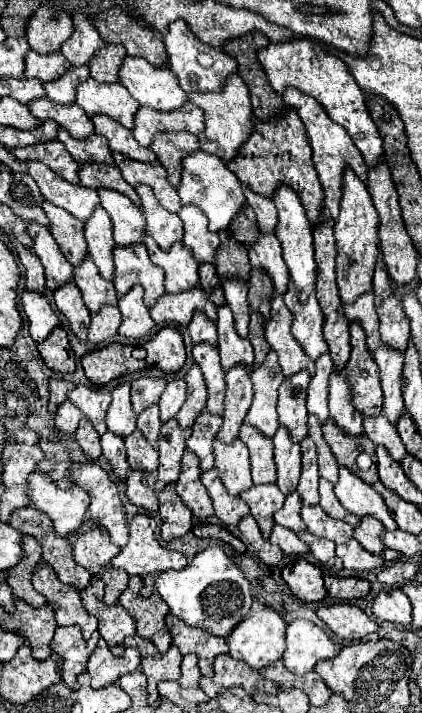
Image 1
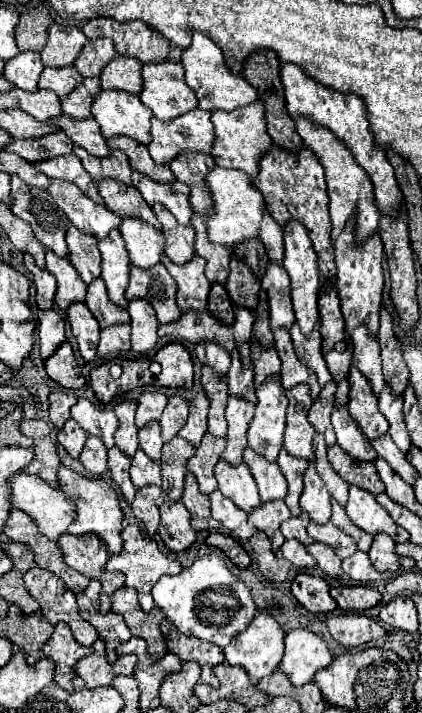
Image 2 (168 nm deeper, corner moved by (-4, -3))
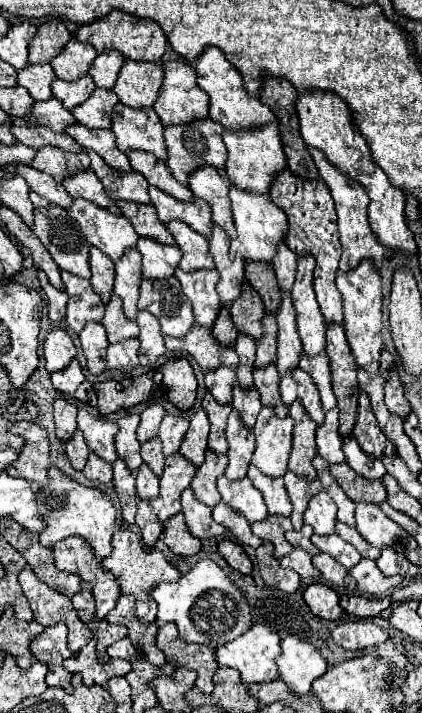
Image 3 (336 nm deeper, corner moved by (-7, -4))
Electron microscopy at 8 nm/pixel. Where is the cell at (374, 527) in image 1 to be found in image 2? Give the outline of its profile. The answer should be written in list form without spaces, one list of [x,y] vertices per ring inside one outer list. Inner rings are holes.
[[[376,534],[374,536],[374,542],[372,542],[372,548],[368,552],[374,568],[378,572],[396,572],[400,568],[400,556],[394,552],[394,540],[388,536],[388,534]]]

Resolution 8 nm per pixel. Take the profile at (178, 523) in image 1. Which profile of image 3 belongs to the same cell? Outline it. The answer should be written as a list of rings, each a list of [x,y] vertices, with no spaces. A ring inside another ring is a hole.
[[[183,513],[173,515],[171,519],[167,519],[163,523],[163,533],[161,533],[161,541],[177,555],[195,555],[201,549],[201,541],[195,539],[185,525]]]

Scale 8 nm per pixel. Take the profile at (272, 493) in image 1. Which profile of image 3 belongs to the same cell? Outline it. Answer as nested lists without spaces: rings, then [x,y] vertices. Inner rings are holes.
[[[269,515],[263,521],[257,521],[251,525],[253,533],[265,541],[271,541],[275,545],[275,557],[281,559],[283,555],[287,555],[293,545],[285,539],[285,531],[291,529],[291,519],[283,517],[283,515]]]

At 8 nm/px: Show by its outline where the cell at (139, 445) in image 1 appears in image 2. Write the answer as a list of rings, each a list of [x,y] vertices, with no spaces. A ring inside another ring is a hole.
[[[138,450],[132,456],[132,466],[130,466],[130,476],[136,488],[144,486],[160,486],[160,466],[158,462],[152,462],[142,450]]]

